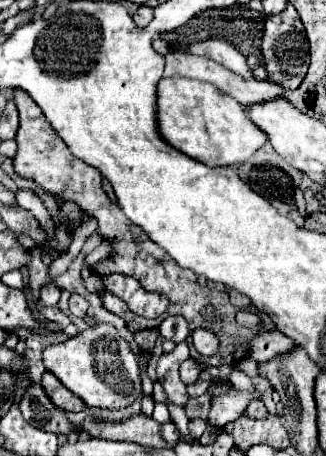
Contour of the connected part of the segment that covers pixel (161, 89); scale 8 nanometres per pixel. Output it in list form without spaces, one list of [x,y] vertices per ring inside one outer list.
[[[178,75],[162,77],[156,87],[156,107],[160,137],[208,167],[232,167],[244,163],[268,141],[266,133],[246,117],[244,107],[230,95],[218,91],[212,83]]]

